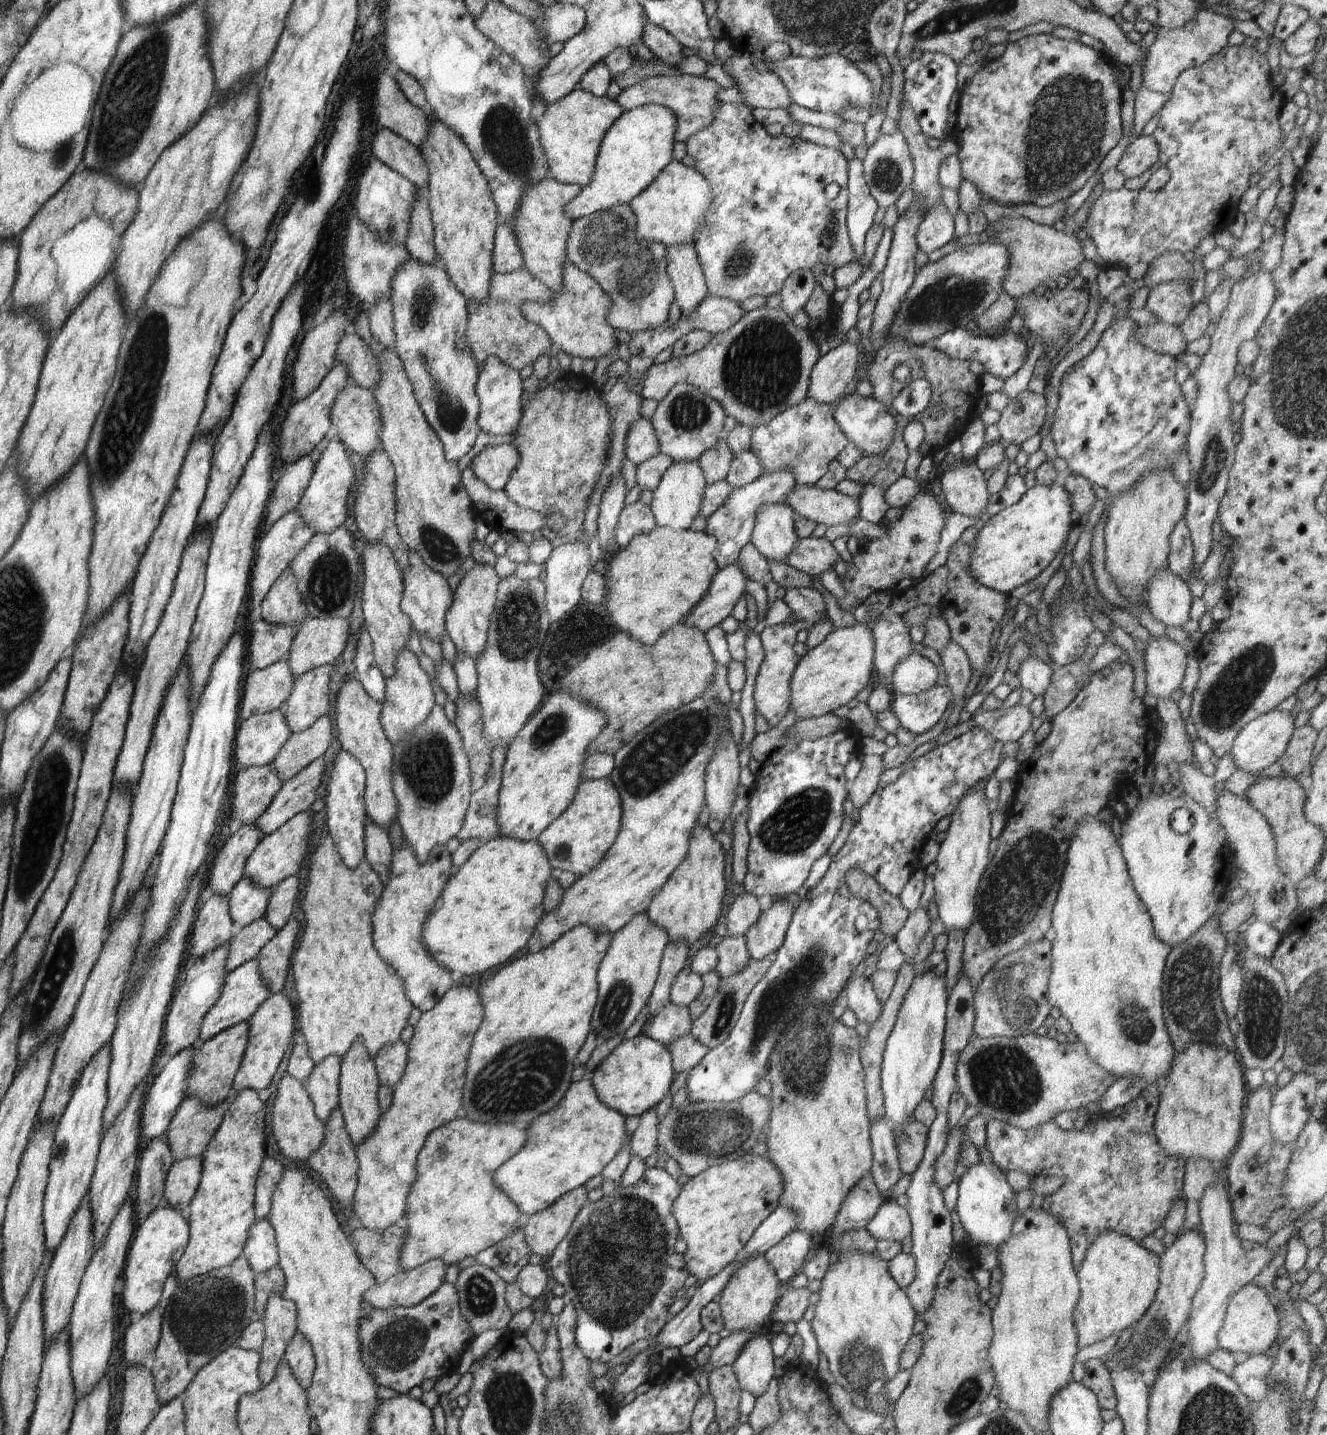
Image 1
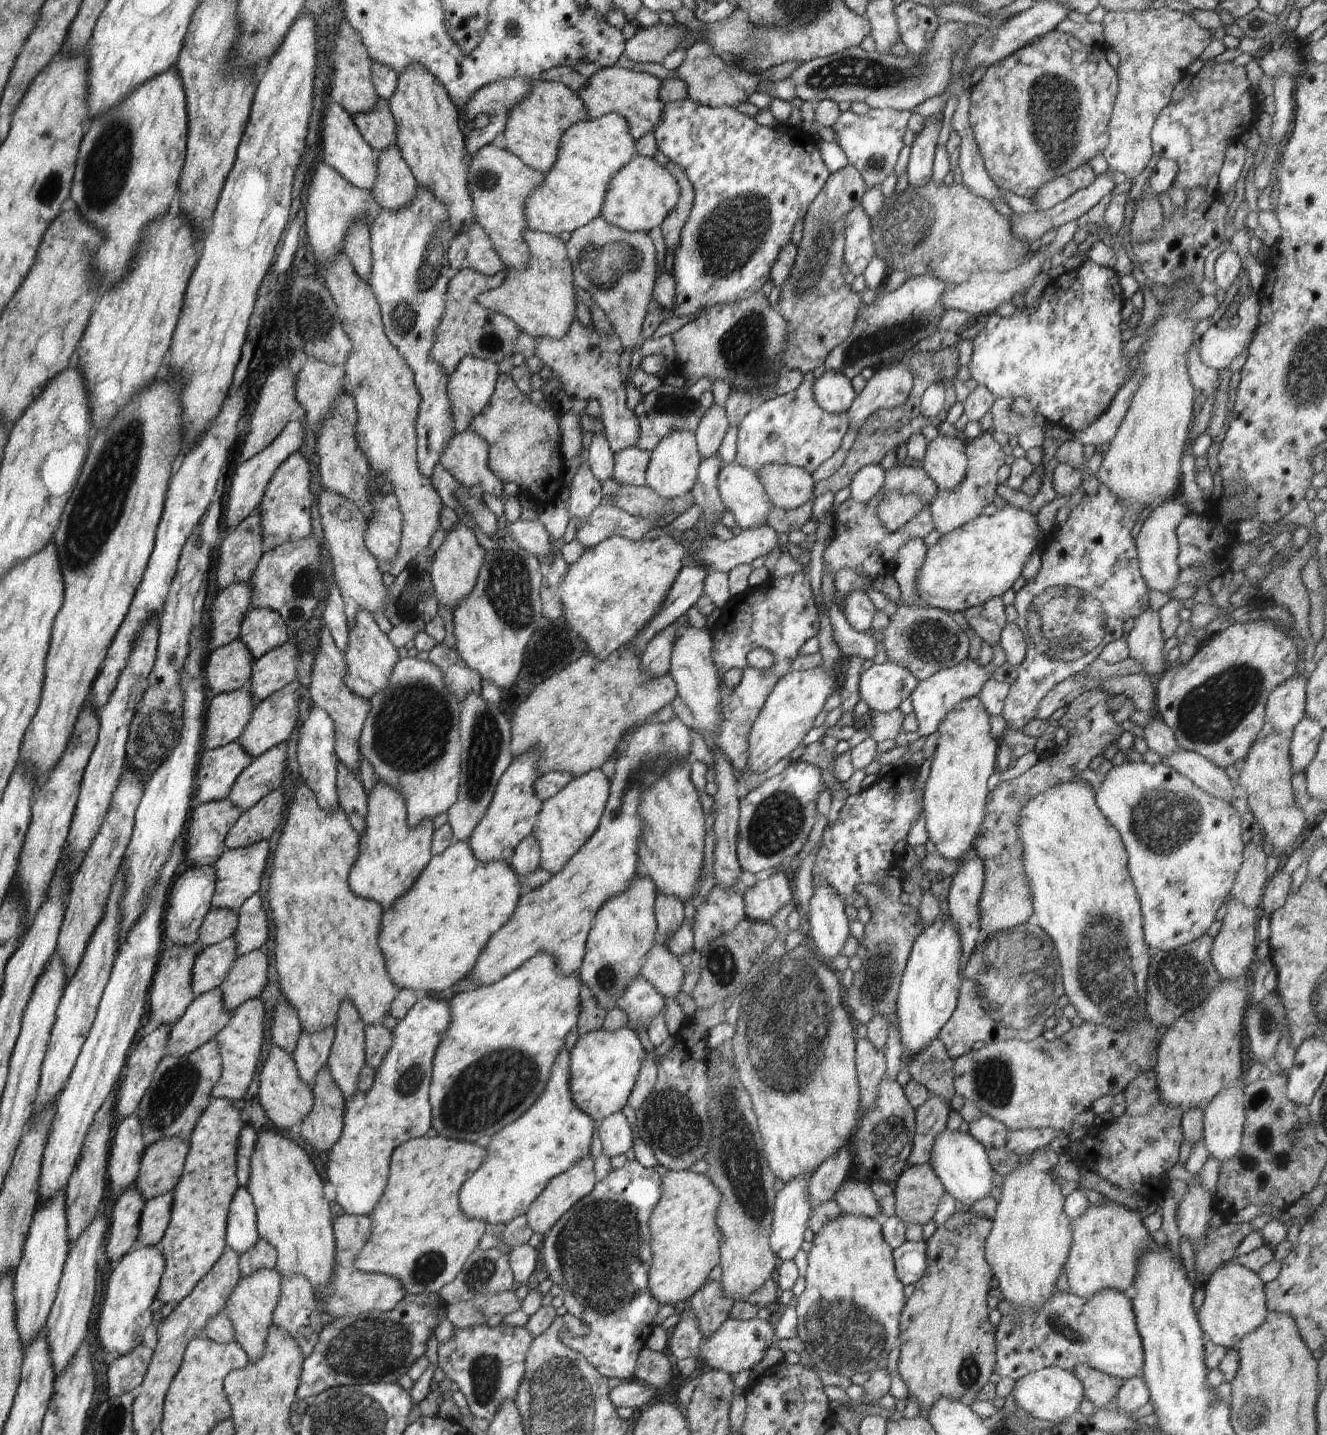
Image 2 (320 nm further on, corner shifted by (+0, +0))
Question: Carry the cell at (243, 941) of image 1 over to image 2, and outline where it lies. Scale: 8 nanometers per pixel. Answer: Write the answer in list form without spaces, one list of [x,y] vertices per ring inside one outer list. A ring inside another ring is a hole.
[[[234,937],[203,947],[191,968],[191,985],[195,996],[218,989],[236,957]]]

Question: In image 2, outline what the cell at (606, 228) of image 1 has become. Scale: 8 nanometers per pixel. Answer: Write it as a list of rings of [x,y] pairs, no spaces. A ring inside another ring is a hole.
[[[598,216],[571,233],[571,238],[565,245],[571,262],[573,283],[576,289],[582,288],[582,290],[586,290],[591,294],[594,302],[598,304],[602,312],[608,317],[608,320],[610,320],[610,324],[613,326],[623,348],[632,350],[630,375],[626,383],[631,382],[631,374],[641,366],[642,356],[639,353],[639,348],[641,347],[640,332],[642,323],[653,305],[651,294],[655,285],[657,260],[652,239],[650,239],[648,233],[622,230],[617,226],[608,224],[604,218]]]

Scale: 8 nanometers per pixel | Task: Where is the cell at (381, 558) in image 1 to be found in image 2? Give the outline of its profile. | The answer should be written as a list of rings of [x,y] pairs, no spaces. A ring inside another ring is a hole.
[[[323,486],[318,494],[318,502],[320,522],[324,532],[323,551],[329,554],[333,578],[343,598],[346,620],[348,626],[353,627],[358,609],[374,614],[375,610],[383,609],[389,603],[388,587],[382,583],[383,572],[379,569],[380,560],[372,556],[365,545],[367,518],[360,509],[345,496]]]

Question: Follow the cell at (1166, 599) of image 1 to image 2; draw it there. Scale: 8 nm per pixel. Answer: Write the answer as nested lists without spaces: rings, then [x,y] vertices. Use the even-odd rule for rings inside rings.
[[[1174,497],[1166,499],[1144,514],[1135,530],[1141,575],[1148,588],[1158,590],[1162,594],[1172,591],[1176,586],[1176,578],[1181,570],[1177,563],[1179,540],[1176,529],[1187,513],[1187,505],[1180,504]]]

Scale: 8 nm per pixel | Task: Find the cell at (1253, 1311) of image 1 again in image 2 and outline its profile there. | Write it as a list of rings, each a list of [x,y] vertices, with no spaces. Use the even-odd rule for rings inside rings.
[[[1238,1263],[1222,1264],[1210,1275],[1204,1284],[1204,1302],[1197,1312],[1200,1328],[1214,1344],[1232,1349],[1266,1320],[1265,1284],[1257,1273]]]

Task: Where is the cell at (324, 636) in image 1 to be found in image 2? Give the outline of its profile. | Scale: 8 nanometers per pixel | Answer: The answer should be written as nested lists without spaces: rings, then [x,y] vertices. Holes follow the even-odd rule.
[[[290,640],[255,660],[246,688],[256,702],[272,696],[296,680],[298,650]]]

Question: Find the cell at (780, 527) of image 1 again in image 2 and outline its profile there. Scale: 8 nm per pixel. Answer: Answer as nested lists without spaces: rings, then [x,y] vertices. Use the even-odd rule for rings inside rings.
[[[734,461],[731,463],[723,462],[718,476],[717,487],[719,495],[726,510],[730,510],[734,514],[737,524],[742,529],[753,529],[766,525],[767,516],[773,507],[773,503],[769,499],[756,473]]]

